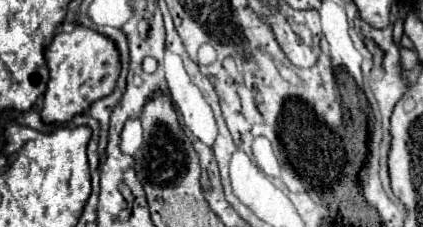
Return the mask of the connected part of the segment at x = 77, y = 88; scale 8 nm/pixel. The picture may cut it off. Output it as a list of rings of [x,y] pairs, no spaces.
[[[85,26],[55,34],[45,54],[51,78],[41,102],[41,118],[49,124],[67,122],[73,116],[83,114],[95,100],[109,96],[121,72],[121,60],[115,42]]]

